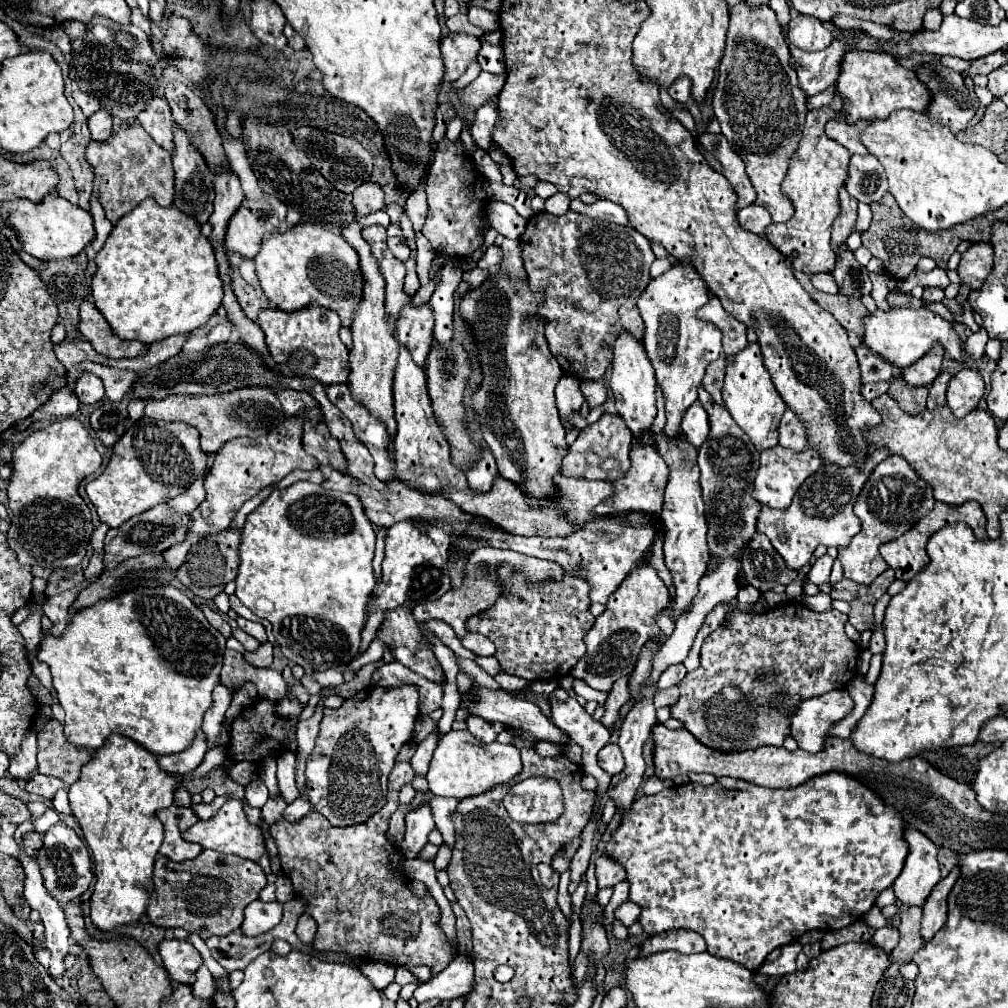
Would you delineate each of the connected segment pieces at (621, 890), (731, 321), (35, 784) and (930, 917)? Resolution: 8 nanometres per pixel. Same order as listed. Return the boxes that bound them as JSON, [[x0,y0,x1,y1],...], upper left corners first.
[[605,881,629,923],[697,297,747,355],[27,775,65,799],[921,865,961,941]]

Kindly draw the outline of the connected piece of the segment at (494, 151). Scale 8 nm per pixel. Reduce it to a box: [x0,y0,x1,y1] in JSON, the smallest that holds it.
[489,143,513,167]

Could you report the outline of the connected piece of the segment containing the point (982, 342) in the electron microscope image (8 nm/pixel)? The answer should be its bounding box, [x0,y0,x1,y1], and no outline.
[965,327,989,359]

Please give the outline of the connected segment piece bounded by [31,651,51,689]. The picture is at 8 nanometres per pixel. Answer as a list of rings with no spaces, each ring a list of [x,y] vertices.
[[[35,651],[35,655],[33,655],[33,659],[31,659],[31,667],[33,667],[33,675],[35,675],[45,687],[51,689],[51,673],[49,673],[49,667],[43,665],[43,661],[37,661],[37,651]]]

